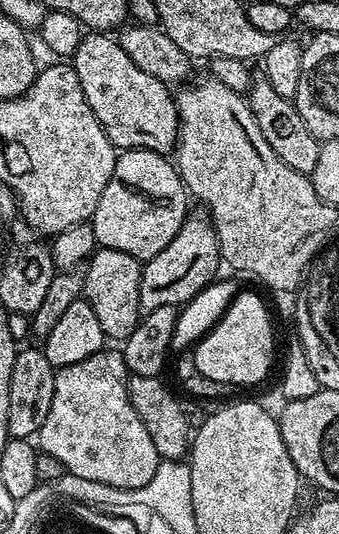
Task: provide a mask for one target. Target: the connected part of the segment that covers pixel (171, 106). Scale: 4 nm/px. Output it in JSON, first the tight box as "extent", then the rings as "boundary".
{"extent":[72,34,176,154],"boundary":[[[110,34],[83,35],[80,46],[72,57],[72,66],[92,114],[108,134],[115,149],[143,148],[170,154],[176,148],[176,104],[172,92],[152,74],[144,74]]]}

